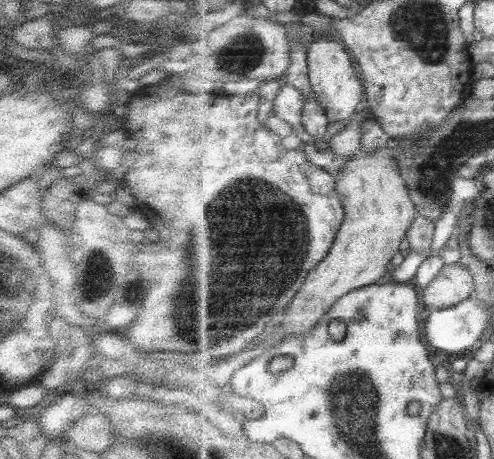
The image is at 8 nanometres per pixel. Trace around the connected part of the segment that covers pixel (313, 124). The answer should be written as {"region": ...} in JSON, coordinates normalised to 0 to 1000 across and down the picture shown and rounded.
{"region":[[[632,203],[615,233],[611,281],[619,283],[623,292],[636,298],[642,325],[652,336],[660,336],[664,329],[672,331],[672,312],[668,312],[668,305],[660,305],[668,266],[660,235],[644,220],[644,207]]]}

